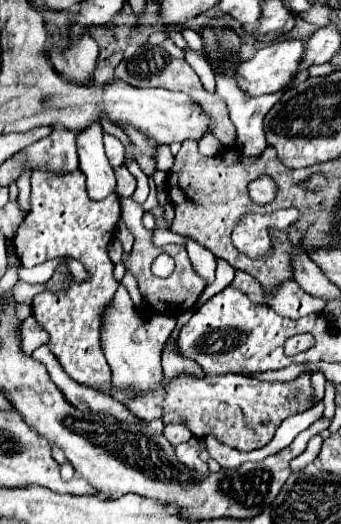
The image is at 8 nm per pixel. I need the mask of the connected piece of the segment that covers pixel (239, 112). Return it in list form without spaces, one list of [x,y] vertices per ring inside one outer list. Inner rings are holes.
[[[231,55],[231,57],[223,57],[223,71],[217,73],[217,95],[227,103],[229,107],[229,113],[231,113],[231,121],[233,125],[237,127],[237,147],[245,149],[243,152],[246,157],[256,157],[261,153],[261,149],[267,147],[267,139],[265,139],[265,131],[263,131],[263,117],[267,115],[267,111],[277,103],[277,99],[281,97],[281,91],[279,93],[271,93],[271,95],[259,95],[259,97],[249,97],[245,91],[239,89],[239,85],[231,79],[233,75],[231,69],[231,61],[236,61],[237,56]]]

